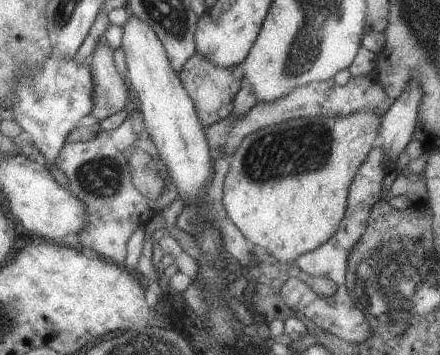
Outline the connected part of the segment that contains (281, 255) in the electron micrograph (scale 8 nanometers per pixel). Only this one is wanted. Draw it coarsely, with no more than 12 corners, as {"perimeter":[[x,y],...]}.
{"perimeter":[[382,116],[242,138],[223,208],[281,263],[338,230]]}

